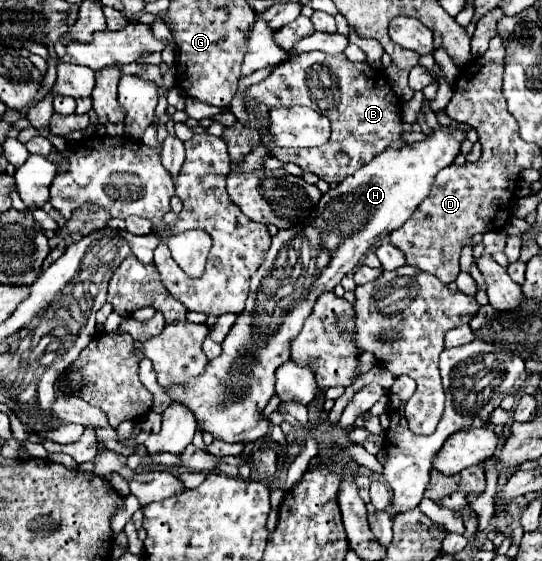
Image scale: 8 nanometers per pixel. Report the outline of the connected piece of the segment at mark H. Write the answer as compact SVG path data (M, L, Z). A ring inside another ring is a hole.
M440 128L434 130L432 136L426 136L424 142L406 144L402 150L384 150L370 164L362 166L344 178L336 188L328 190L304 224L290 230L280 230L276 236L272 236L272 246L264 264L252 274L246 310L238 316L236 324L222 342L222 354L208 362L200 378L192 378L192 382L186 382L186 386L170 386L170 400L182 402L186 408L190 408L198 420L198 426L206 432L212 432L214 438L242 444L260 440L270 430L270 420L262 414L262 410L274 396L274 372L280 364L290 360L292 338L300 334L316 298L322 292L332 292L340 280L360 262L368 248L376 246L376 242L382 242L392 230L398 230L408 220L408 216L412 216L418 204L430 194L430 186L436 174L454 162L464 138L466 134L456 128ZM318 256L328 256L328 262L318 262Z

